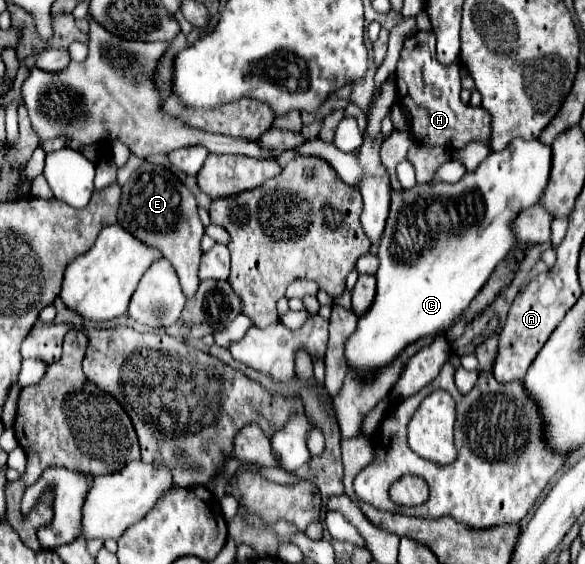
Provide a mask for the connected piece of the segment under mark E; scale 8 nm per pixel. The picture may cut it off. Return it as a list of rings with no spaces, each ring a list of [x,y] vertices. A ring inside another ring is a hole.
[[[143,162],[127,184],[123,186],[121,206],[119,206],[119,224],[137,236],[141,242],[147,242],[149,246],[157,246],[165,260],[171,262],[175,268],[181,288],[187,298],[191,298],[197,292],[199,278],[199,260],[201,260],[201,236],[205,234],[205,228],[197,214],[197,200],[193,192],[167,168]]]

